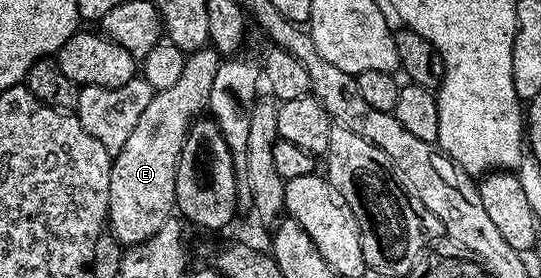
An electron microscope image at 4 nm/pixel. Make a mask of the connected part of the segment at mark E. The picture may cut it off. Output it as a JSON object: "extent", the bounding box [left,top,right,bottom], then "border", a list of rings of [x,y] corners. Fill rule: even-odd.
{"extent":[107,45,222,245],"border":[[[210,45],[199,51],[188,52],[179,81],[154,94],[151,105],[143,109],[135,130],[131,132],[131,137],[127,137],[123,149],[112,156],[107,227],[122,245],[147,241],[147,237],[154,235],[174,214],[179,153],[194,119],[209,106],[211,85],[215,82],[215,73],[219,70],[221,61],[222,56]]]}

